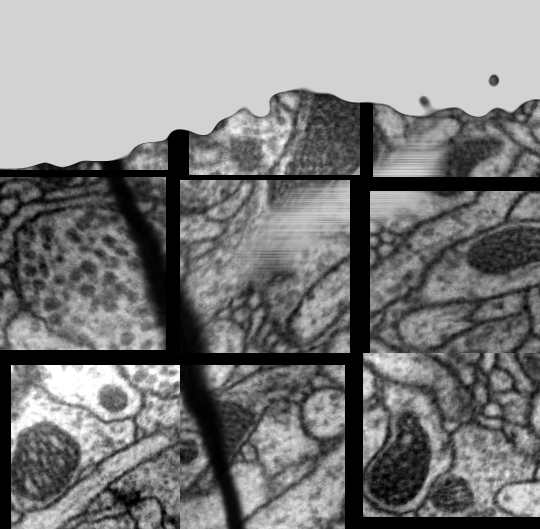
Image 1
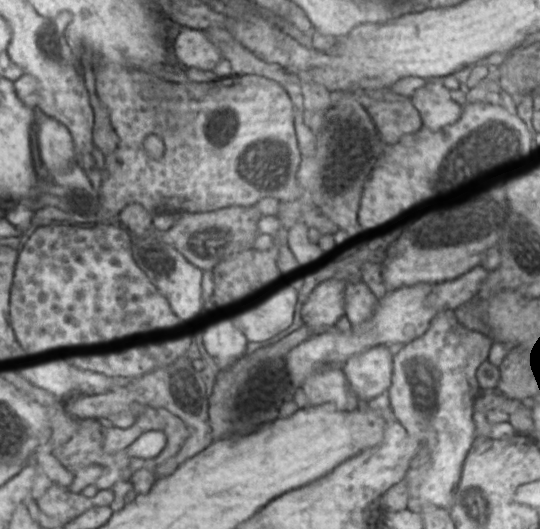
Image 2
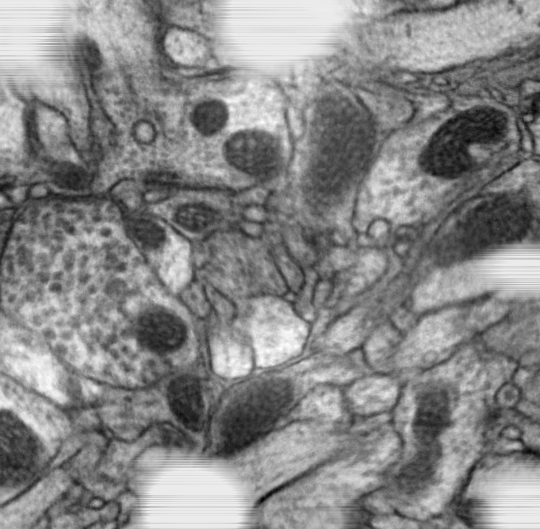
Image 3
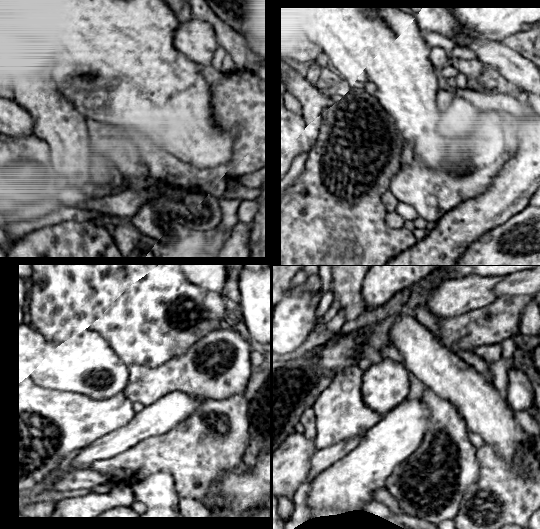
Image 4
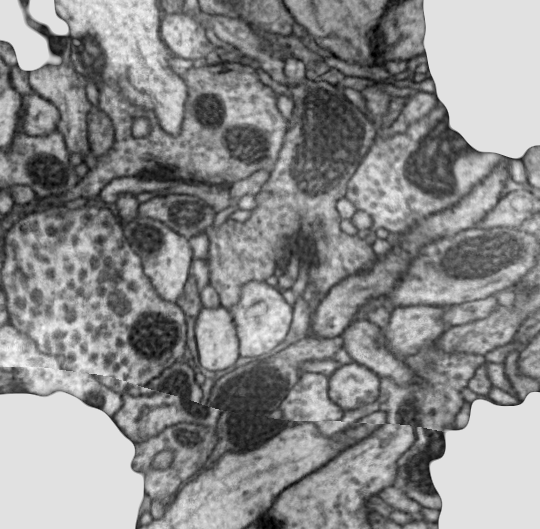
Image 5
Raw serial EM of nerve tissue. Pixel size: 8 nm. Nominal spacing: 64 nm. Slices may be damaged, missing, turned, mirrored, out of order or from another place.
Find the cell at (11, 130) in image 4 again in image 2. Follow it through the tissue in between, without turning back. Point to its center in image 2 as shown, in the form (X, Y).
(58, 151)

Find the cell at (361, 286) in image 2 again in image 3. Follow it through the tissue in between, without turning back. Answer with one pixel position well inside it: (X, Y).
(380, 343)

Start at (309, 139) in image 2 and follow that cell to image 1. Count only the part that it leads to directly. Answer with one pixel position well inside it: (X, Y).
(288, 96)

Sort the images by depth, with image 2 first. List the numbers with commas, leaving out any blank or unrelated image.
2, 3, 5, 1, 4

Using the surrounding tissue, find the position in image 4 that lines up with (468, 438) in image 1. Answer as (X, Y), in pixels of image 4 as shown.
(499, 453)

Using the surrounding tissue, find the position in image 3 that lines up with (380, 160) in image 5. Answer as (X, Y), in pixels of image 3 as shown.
(393, 160)

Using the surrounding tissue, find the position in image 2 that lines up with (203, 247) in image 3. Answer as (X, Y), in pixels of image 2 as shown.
(213, 273)

